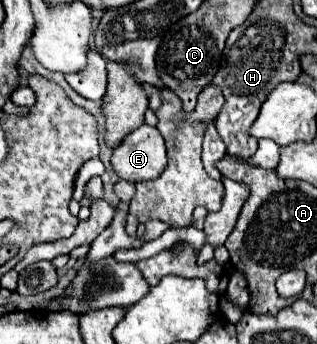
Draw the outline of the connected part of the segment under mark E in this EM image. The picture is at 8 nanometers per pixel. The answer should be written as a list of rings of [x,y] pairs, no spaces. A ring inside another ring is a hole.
[[[149,125],[131,131],[113,151],[111,165],[115,175],[129,183],[157,179],[167,165],[161,133]]]

